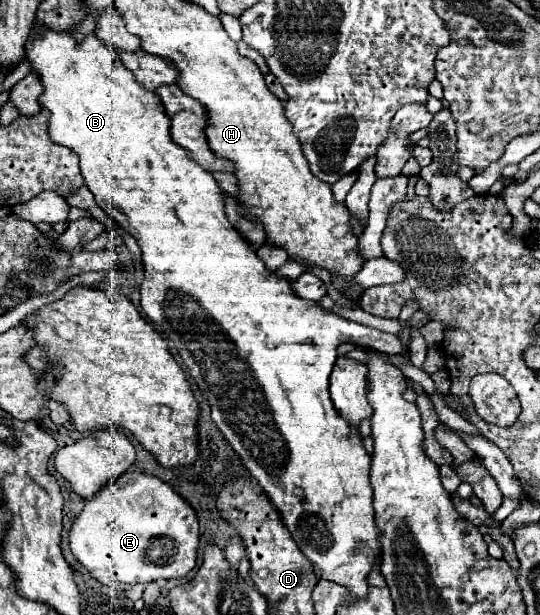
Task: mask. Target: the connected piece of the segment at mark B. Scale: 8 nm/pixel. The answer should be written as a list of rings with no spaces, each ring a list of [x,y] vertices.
[[[46,31],[44,35],[30,35],[30,39],[26,43],[26,59],[32,63],[32,71],[38,73],[42,83],[44,83],[44,93],[40,97],[40,105],[50,109],[50,137],[56,143],[70,147],[80,157],[80,173],[82,173],[88,189],[92,191],[96,203],[110,217],[114,217],[118,221],[120,229],[130,233],[142,249],[142,261],[144,261],[146,277],[142,281],[140,293],[142,293],[144,313],[150,317],[150,321],[154,321],[158,325],[158,329],[166,335],[166,339],[170,339],[174,343],[174,347],[178,349],[178,355],[180,355],[182,363],[188,367],[190,375],[194,377],[202,397],[210,403],[214,423],[218,425],[218,429],[222,431],[226,441],[232,445],[232,449],[240,455],[242,463],[248,467],[252,477],[258,479],[258,483],[262,485],[262,491],[274,501],[278,511],[282,513],[282,521],[288,527],[288,531],[292,533],[292,539],[296,541],[298,549],[316,565],[322,579],[340,583],[340,585],[348,587],[352,593],[356,593],[358,597],[364,597],[368,593],[366,575],[370,573],[370,569],[374,565],[372,561],[374,561],[376,553],[380,553],[378,529],[374,525],[374,509],[372,509],[370,455],[364,451],[360,435],[352,433],[348,423],[336,413],[336,409],[330,401],[330,393],[328,393],[328,379],[330,379],[332,367],[338,359],[336,349],[340,343],[348,341],[348,343],[354,343],[360,347],[368,345],[368,347],[380,349],[380,351],[390,353],[390,355],[402,353],[404,343],[396,335],[364,327],[360,323],[354,323],[354,321],[348,321],[348,319],[336,315],[334,311],[326,311],[324,307],[320,307],[318,301],[304,301],[302,297],[296,297],[296,293],[292,293],[292,281],[278,277],[274,271],[270,271],[264,265],[264,261],[256,255],[254,245],[248,239],[244,239],[228,221],[226,211],[224,211],[224,195],[222,195],[218,181],[212,177],[212,173],[208,173],[204,167],[200,167],[196,161],[192,161],[188,157],[188,153],[184,153],[184,149],[180,149],[180,145],[174,145],[174,141],[170,137],[170,117],[168,117],[168,113],[164,113],[164,105],[162,105],[160,97],[150,93],[150,91],[144,91],[136,83],[134,75],[122,65],[116,51],[110,49],[108,45],[104,45],[104,41],[100,41],[98,37],[88,37],[82,41],[82,45],[76,45],[76,41],[72,39],[72,35],[68,31],[62,31],[62,33]]]

